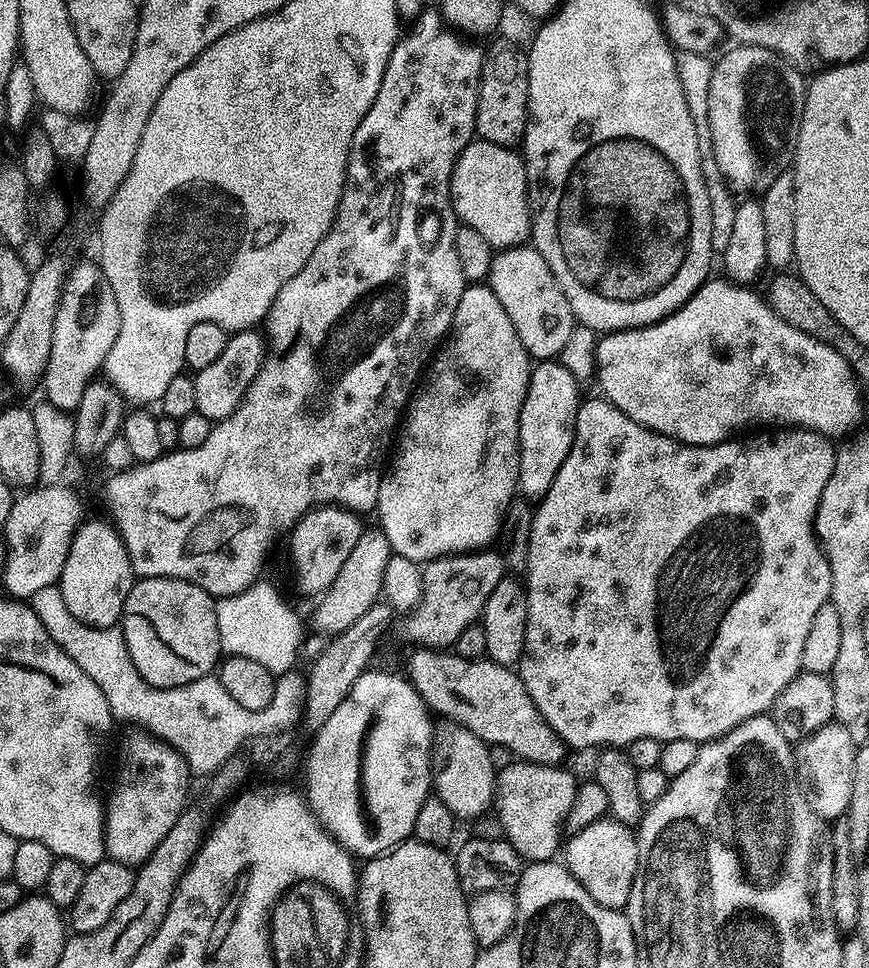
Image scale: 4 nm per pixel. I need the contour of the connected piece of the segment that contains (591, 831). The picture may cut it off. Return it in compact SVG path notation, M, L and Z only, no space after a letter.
M605 818L586 826L586 830L567 837L562 848L562 860L568 873L578 878L586 894L590 894L598 906L627 909L630 886L634 886L634 874L638 870L636 832L629 825Z

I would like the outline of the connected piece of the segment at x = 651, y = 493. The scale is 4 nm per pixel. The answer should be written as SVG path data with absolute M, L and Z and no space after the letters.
M595 398L585 399L581 403L576 415L576 429L574 430L574 442L570 446L570 454L566 454L566 462L558 470L550 490L535 505L532 513L532 525L530 526L530 554L528 555L528 570L526 573L526 591L528 593L528 617L526 618L526 642L520 655L518 675L520 681L526 686L534 706L546 718L546 722L564 740L569 749L592 748L597 746L611 746L613 749L623 749L630 742L638 738L654 738L658 741L673 740L674 738L690 738L695 744L703 744L729 732L731 728L743 722L750 716L765 715L771 709L772 704L778 698L781 690L790 683L801 671L802 646L806 643L806 633L810 631L810 622L814 622L814 614L822 610L822 606L829 603L832 595L832 575L830 574L830 562L828 556L821 547L816 532L816 511L822 498L822 490L826 490L826 482L830 482L830 474L834 470L834 458L836 457L837 445L829 437L809 432L807 428L793 428L791 426L779 430L764 430L761 436L752 436L749 440L744 438L729 438L720 444L683 444L669 436L658 434L622 414L609 400Z

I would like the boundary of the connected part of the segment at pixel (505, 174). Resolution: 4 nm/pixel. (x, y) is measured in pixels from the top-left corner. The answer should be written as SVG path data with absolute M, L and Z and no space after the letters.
M473 139L456 159L450 182L450 194L457 221L463 227L478 230L478 234L482 234L482 238L490 242L493 250L519 248L529 243L532 234L532 211L528 205L528 179L519 151L503 148L489 140Z

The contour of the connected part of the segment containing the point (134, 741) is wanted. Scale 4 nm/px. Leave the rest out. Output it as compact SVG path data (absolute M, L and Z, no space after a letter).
M148 730L132 732L120 744L120 753L116 756L116 777L112 780L112 789L108 792L108 801L103 801L104 809L104 851L107 859L122 862L129 866L145 864L158 850L158 842L174 830L174 822L178 822L185 808L189 807L188 780L190 773L186 758L177 748L172 748L165 740L153 735Z

